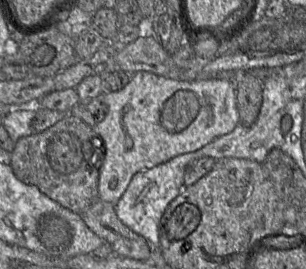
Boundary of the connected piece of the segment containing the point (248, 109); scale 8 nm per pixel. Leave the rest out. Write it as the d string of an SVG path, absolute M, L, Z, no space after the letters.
M222 72L214 78L229 78L234 82L240 123L252 125L260 112L263 98L263 84L250 72Z

